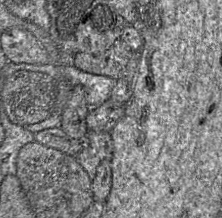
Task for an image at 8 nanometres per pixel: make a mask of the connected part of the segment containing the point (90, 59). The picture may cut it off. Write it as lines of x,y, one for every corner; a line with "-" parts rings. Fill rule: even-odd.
119,38
101,54
77,53
73,66
87,73
116,80
122,76
133,55
134,52

